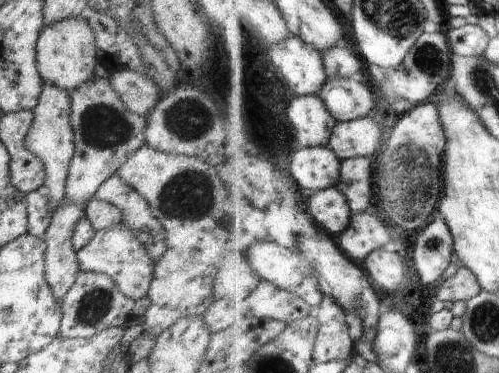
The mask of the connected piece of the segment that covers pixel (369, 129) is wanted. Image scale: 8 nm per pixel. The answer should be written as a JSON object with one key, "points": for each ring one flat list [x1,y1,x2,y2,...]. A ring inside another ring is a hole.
{"points":[[369,116,355,121,339,122,328,146,344,161,359,157,374,158,381,141,381,127]]}

